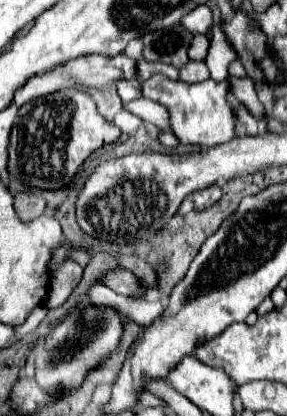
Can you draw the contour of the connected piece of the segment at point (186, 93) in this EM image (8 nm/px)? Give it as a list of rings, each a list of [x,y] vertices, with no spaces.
[[[152,75],[142,83],[142,95],[146,99],[162,103],[170,113],[170,131],[178,137],[180,143],[198,145],[202,149],[220,145],[224,141],[234,139],[234,105],[230,103],[230,91],[228,83],[216,83],[214,79],[206,79],[202,83],[182,83],[182,81],[170,81],[164,75]]]

